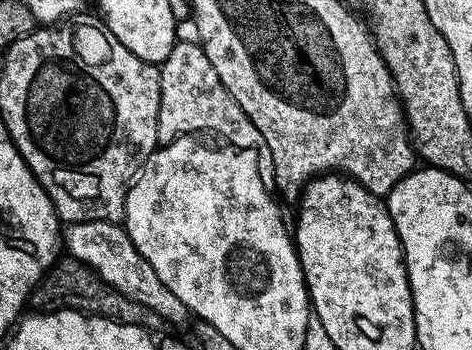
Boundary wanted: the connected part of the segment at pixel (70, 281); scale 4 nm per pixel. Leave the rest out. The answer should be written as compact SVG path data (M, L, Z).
M69 256L55 261L39 282L38 287L30 293L29 309L34 312L52 310L78 310L82 314L92 314L95 318L107 318L120 324L141 326L147 332L163 329L164 323L152 308L144 308L136 300L114 290L100 277L95 270L89 270L83 262L77 262Z

